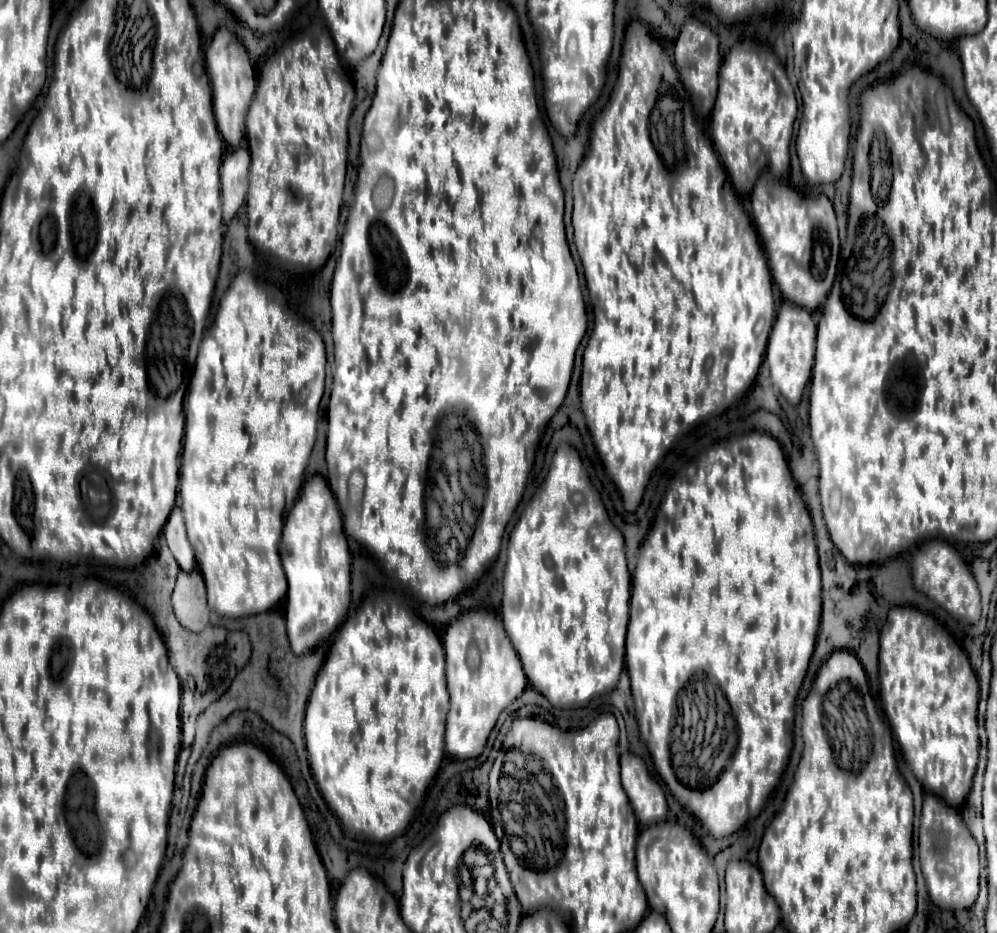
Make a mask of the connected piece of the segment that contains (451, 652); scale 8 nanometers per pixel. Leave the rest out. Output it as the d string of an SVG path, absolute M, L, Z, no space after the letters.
M468 610L462 616L458 614L454 622L446 628L444 634L444 650L446 650L446 678L448 678L448 694L450 694L450 710L446 720L446 750L450 756L458 760L476 758L482 754L482 748L488 740L490 730L494 728L500 712L512 704L514 698L518 698L526 688L526 676L524 668L520 664L520 658L516 656L516 650L512 648L512 642L506 638L506 632L494 612L486 610Z

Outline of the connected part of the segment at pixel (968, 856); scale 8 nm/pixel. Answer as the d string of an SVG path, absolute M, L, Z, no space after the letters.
M924 794L924 806L920 816L920 866L926 878L928 894L934 904L946 910L960 910L970 908L978 896L978 844L970 834L968 826L964 824L960 812L956 808L948 808L944 800L936 800L932 794Z

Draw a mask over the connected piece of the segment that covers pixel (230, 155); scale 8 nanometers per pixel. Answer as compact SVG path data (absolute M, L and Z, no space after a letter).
M240 144L236 152L226 152L220 180L222 180L222 204L224 204L224 222L230 222L238 208L244 204L248 192L248 146Z

